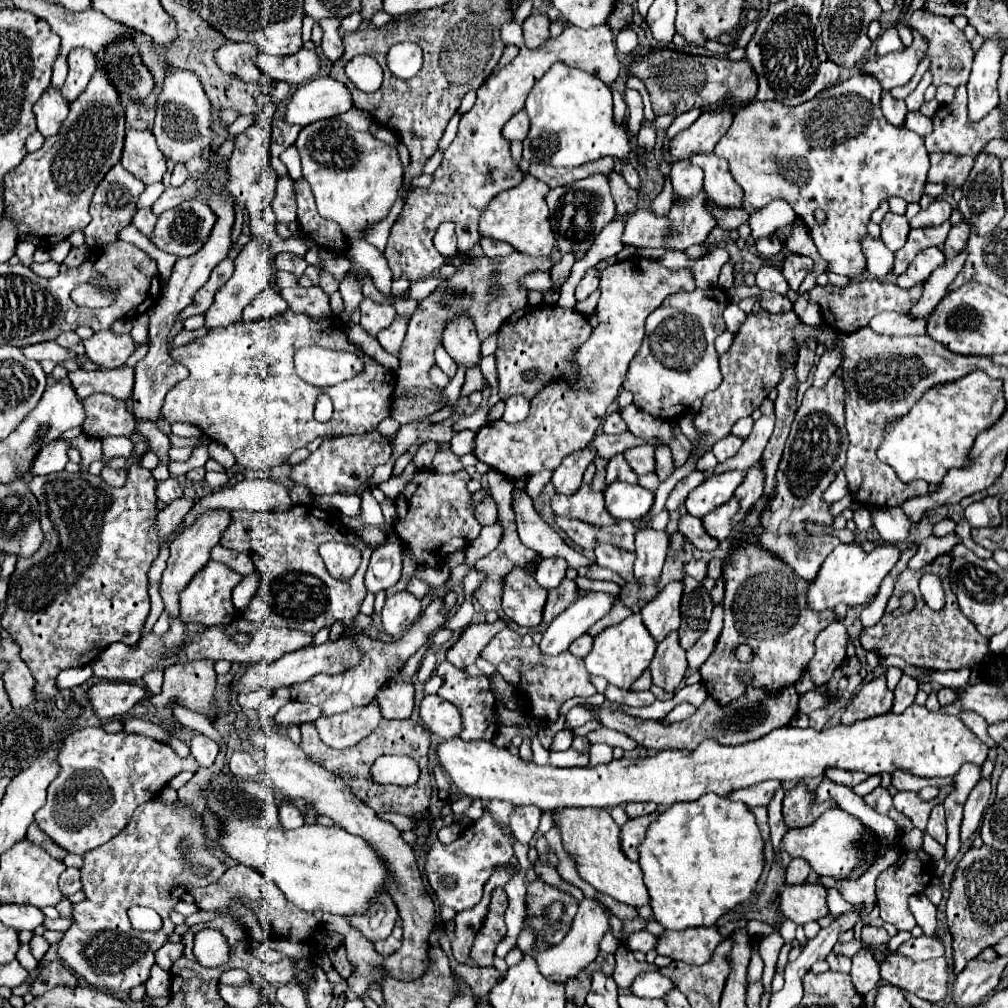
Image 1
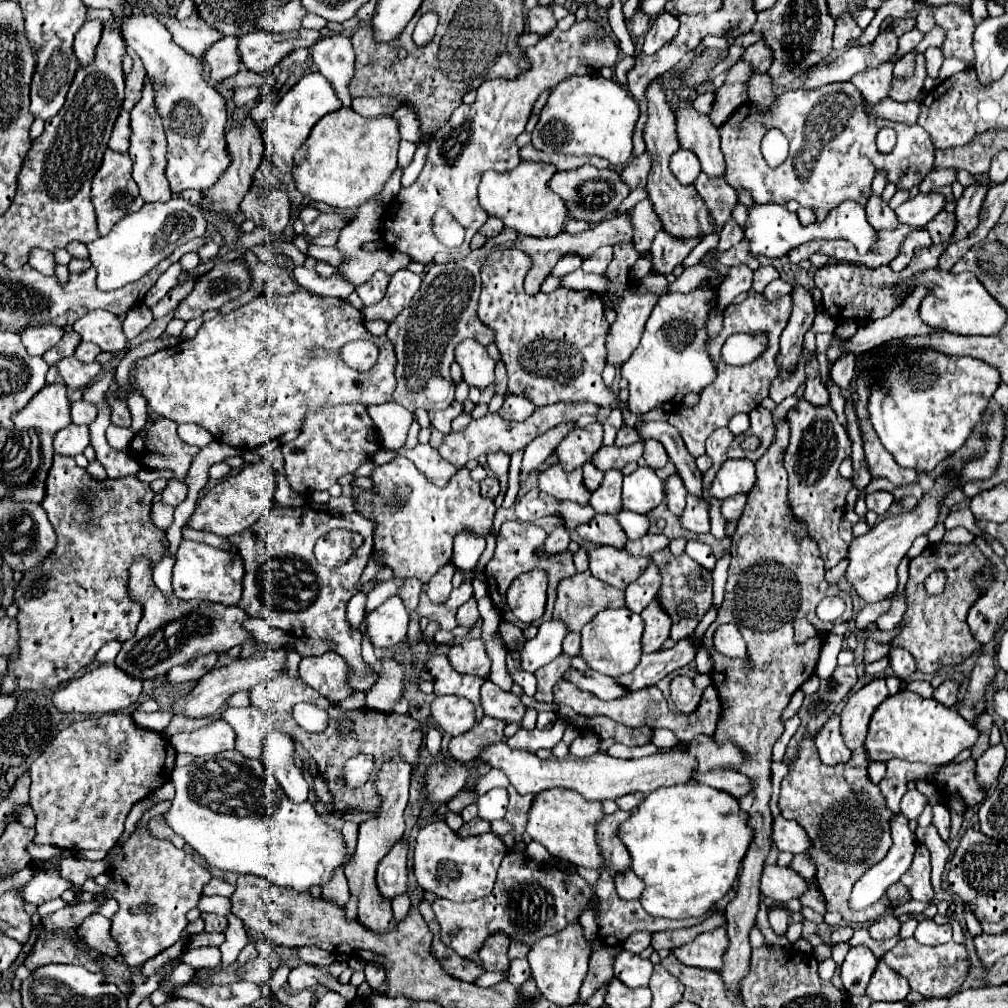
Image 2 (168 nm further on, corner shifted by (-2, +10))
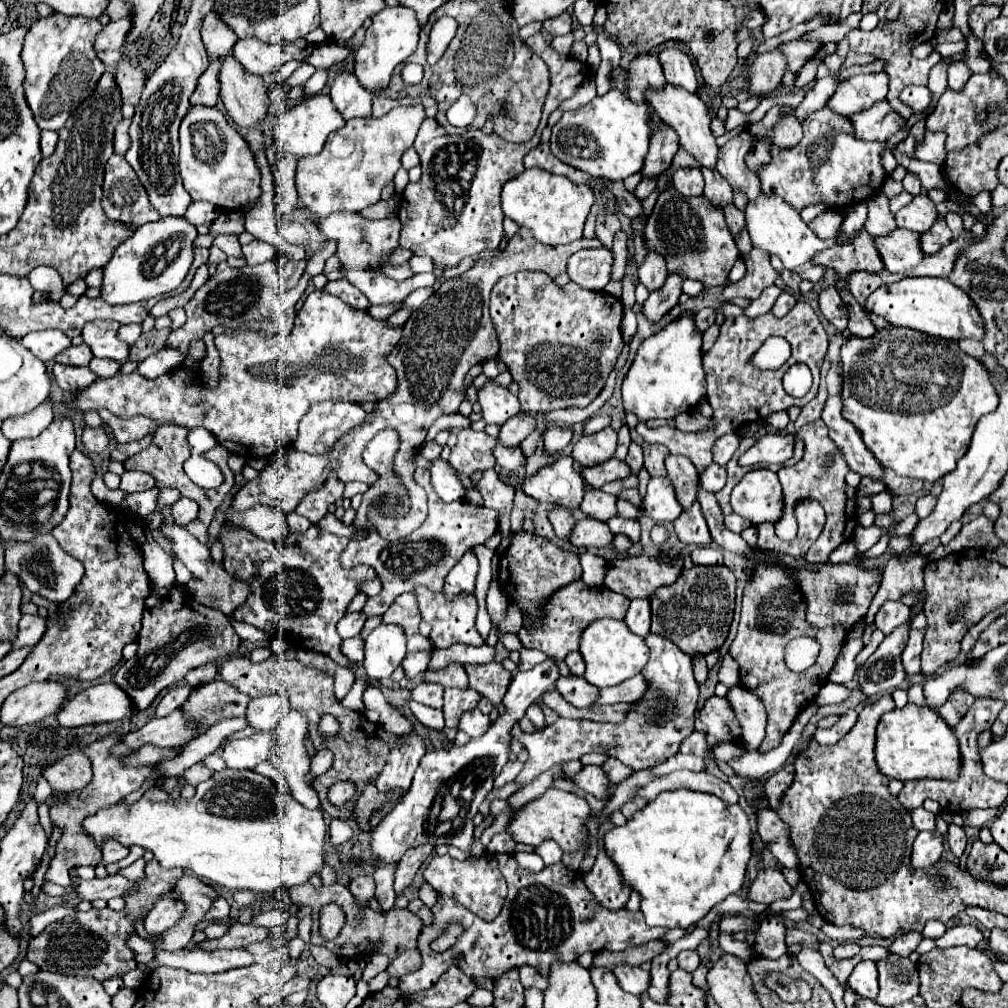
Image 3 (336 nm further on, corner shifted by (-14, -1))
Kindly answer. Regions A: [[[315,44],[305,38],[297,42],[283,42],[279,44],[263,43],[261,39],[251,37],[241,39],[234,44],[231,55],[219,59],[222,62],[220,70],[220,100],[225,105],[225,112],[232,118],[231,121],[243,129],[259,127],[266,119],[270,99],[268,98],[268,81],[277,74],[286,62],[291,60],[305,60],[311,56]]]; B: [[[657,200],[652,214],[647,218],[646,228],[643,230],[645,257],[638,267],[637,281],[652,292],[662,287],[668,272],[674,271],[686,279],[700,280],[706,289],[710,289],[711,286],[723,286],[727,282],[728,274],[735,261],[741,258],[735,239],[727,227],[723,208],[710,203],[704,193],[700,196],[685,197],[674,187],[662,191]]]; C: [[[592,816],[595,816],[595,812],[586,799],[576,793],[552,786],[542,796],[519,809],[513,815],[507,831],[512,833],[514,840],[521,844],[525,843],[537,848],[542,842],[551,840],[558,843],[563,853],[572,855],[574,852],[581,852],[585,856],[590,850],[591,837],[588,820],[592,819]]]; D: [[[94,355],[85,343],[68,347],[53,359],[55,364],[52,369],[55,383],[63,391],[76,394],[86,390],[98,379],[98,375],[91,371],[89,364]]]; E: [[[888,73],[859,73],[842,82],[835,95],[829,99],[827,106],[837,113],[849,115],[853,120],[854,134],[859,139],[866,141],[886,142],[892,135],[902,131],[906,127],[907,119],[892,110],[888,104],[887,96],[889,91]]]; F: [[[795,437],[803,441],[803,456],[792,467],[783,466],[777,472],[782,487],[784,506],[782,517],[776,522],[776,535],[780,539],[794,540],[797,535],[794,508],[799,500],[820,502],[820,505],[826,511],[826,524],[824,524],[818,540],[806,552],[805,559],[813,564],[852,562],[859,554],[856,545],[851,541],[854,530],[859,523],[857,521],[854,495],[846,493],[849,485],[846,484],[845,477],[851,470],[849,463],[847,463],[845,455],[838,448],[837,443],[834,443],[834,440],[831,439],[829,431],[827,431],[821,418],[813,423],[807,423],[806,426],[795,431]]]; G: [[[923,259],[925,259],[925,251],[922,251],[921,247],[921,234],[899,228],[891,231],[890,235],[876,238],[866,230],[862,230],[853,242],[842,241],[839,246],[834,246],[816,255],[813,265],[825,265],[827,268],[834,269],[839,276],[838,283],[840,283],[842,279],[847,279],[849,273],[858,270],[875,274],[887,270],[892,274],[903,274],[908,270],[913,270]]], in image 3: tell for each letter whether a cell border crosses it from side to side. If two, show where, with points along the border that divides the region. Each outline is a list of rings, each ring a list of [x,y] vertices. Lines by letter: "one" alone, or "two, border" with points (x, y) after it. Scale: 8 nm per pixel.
A: two, border (231, 55), (240, 63), (244, 70), (251, 74), (257, 74), (267, 81)
B: two, border (646, 243), (650, 249), (664, 256), (668, 271)
C: one
D: two, border (55, 363), (72, 365), (88, 366)
E: two, border (886, 100), (875, 102), (864, 110), (853, 112), (849, 115)
F: two, border (850, 541), (842, 542), (829, 555), (829, 561)
G: two, border (877, 238), (877, 249), (880, 252), (885, 269)

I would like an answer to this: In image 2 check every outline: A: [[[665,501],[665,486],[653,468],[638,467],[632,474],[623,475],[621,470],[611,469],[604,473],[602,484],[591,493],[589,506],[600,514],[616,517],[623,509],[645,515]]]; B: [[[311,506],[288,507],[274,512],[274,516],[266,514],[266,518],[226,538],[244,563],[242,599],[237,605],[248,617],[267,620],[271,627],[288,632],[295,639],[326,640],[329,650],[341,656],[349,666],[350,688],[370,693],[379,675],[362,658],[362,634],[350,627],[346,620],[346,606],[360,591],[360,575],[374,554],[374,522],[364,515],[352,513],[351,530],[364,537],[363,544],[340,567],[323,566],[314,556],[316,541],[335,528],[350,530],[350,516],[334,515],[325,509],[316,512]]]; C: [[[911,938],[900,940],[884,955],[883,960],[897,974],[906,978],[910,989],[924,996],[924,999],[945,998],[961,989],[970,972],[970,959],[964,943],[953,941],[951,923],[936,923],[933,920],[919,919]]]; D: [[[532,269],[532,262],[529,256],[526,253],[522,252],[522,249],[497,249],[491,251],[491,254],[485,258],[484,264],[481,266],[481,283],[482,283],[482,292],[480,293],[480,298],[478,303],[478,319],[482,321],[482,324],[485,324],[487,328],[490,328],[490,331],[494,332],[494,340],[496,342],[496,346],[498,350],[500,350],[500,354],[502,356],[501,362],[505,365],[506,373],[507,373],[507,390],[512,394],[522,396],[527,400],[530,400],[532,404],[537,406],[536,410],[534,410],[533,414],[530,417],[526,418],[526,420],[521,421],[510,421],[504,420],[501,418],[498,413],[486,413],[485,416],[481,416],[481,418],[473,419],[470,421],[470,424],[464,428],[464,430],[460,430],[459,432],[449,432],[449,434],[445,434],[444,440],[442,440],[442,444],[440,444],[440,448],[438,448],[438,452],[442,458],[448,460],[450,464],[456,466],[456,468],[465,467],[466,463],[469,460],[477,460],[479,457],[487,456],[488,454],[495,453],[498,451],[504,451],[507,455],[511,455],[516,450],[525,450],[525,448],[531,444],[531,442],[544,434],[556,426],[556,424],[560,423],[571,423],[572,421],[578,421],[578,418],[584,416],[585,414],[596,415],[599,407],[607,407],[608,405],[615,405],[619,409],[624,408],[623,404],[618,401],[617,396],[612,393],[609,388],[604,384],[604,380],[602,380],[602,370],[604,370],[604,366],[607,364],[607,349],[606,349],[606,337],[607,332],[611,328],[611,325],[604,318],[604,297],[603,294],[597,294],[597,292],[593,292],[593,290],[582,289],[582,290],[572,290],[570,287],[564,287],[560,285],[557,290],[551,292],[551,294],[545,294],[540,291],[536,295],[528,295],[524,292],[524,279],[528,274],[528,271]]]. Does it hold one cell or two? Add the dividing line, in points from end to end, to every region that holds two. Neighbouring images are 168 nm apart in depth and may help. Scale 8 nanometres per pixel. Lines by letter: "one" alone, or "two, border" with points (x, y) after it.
A: two, border (623, 475), (621, 490), (623, 508)
B: one
C: two, border (912, 937), (926, 945), (938, 945), (946, 941), (952, 941)
D: two, border (599, 406), (589, 402), (565, 403), (557, 401), (537, 407)

